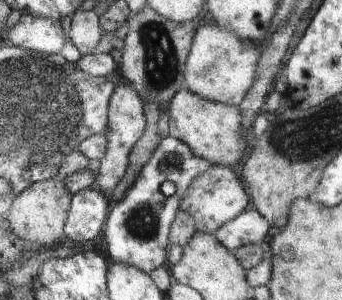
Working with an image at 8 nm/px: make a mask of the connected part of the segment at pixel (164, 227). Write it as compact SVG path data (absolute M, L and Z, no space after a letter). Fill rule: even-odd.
M170 135L163 137L162 145L154 153L154 157L137 185L128 193L122 202L115 202L115 208L110 213L105 233L110 260L116 263L134 265L143 272L152 274L162 268L166 261L166 247L168 247L168 231L175 222L180 201L195 182L195 178L207 172L211 163L192 154L190 147L177 141ZM165 181L174 183L176 193L170 197L164 196L162 185Z

